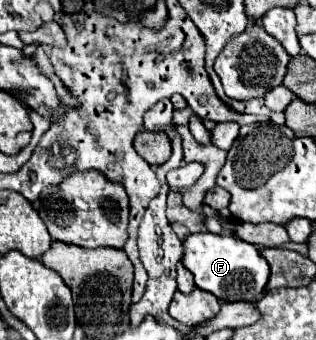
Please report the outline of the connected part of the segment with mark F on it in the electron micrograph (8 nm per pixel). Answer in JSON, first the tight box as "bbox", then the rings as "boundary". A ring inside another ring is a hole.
{"bbox":[184,232,268,302],"boundary":[[[200,232],[184,238],[184,268],[188,268],[200,290],[214,294],[224,302],[254,302],[264,294],[268,282],[268,262],[260,256],[256,246],[234,236]]]}

